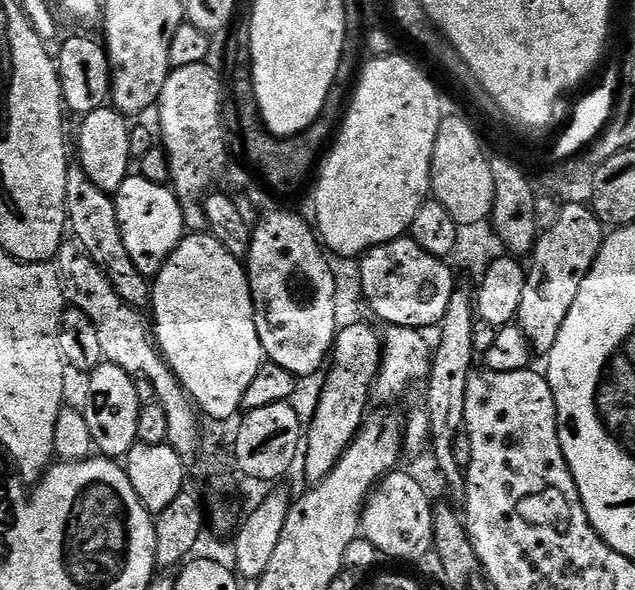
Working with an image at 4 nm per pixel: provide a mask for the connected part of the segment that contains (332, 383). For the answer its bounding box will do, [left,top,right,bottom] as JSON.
[304,322,383,485]

